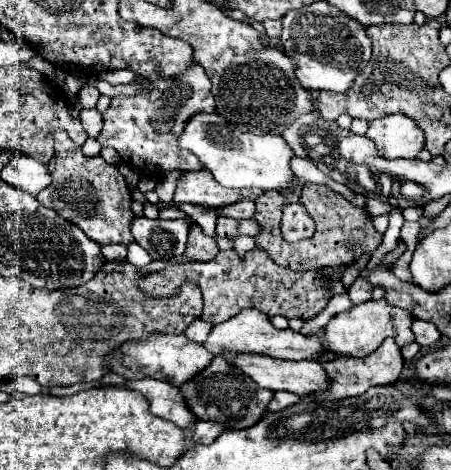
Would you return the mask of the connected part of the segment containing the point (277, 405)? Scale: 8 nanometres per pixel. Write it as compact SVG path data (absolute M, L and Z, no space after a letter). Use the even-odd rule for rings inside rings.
M280 391L280 393L274 393L272 401L268 403L268 411L270 411L270 413L282 411L282 409L286 409L286 407L290 407L290 405L298 403L298 399L300 399L300 397L292 395L292 393L284 393L284 391Z

